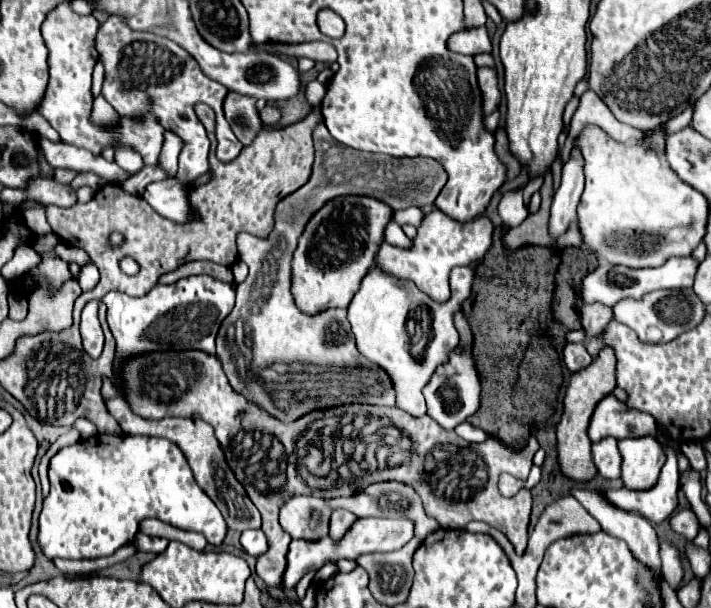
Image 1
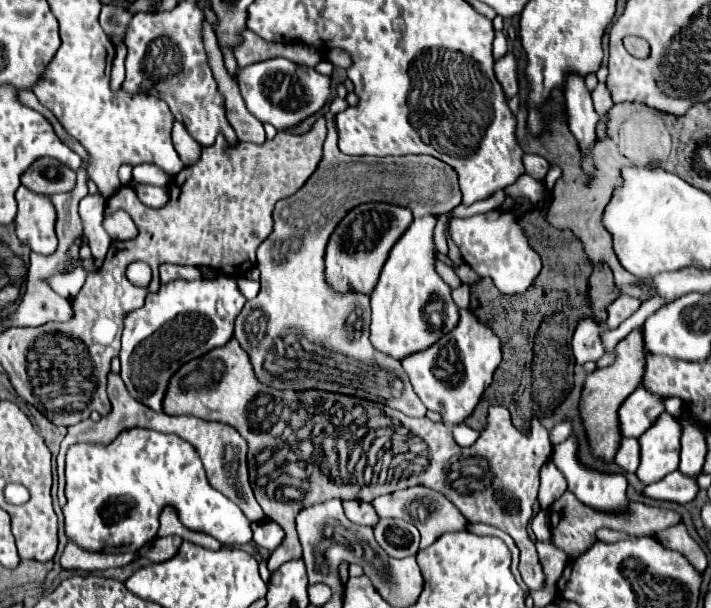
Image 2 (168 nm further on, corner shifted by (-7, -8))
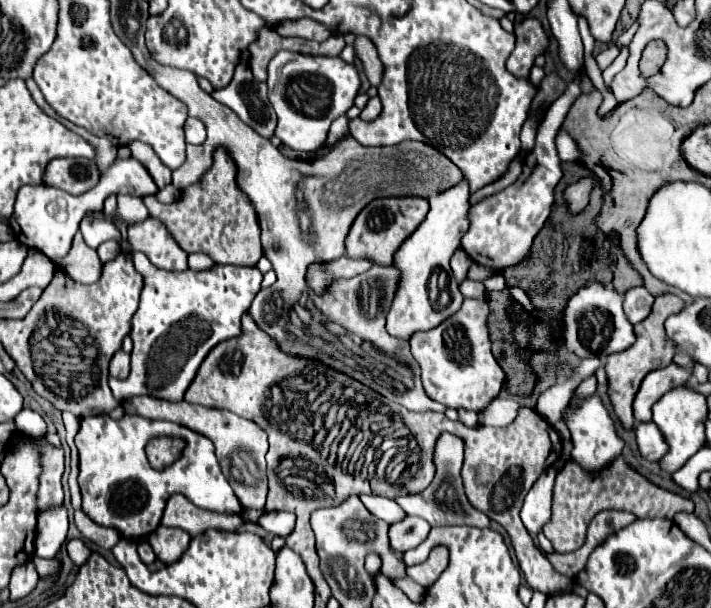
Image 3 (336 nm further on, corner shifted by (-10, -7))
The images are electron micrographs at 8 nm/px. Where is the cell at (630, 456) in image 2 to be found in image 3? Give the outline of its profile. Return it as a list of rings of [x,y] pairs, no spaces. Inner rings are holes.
[[[654,423],[638,425],[636,433],[638,433],[638,439],[636,439],[638,453],[646,461],[658,461],[658,457],[662,457],[662,453],[666,453],[666,443],[662,441],[662,435],[658,433],[658,427]]]

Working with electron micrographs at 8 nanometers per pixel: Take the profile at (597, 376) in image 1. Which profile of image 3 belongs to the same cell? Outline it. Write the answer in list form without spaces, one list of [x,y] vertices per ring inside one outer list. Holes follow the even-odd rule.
[[[662,295],[662,297],[656,297],[650,315],[648,315],[644,321],[640,321],[640,323],[634,325],[634,335],[636,335],[634,345],[632,345],[630,349],[622,351],[622,353],[610,355],[608,361],[606,361],[608,397],[610,397],[610,403],[612,403],[612,407],[614,407],[614,413],[616,413],[616,417],[620,419],[620,423],[622,423],[624,429],[632,429],[632,425],[634,425],[632,401],[634,401],[634,395],[636,395],[638,389],[640,389],[642,379],[644,379],[650,371],[654,371],[654,369],[668,367],[668,365],[672,363],[672,357],[676,355],[674,345],[670,345],[670,341],[666,341],[664,321],[666,321],[668,315],[678,313],[678,309],[682,309],[682,307],[684,307],[684,301],[678,299],[676,295]]]

